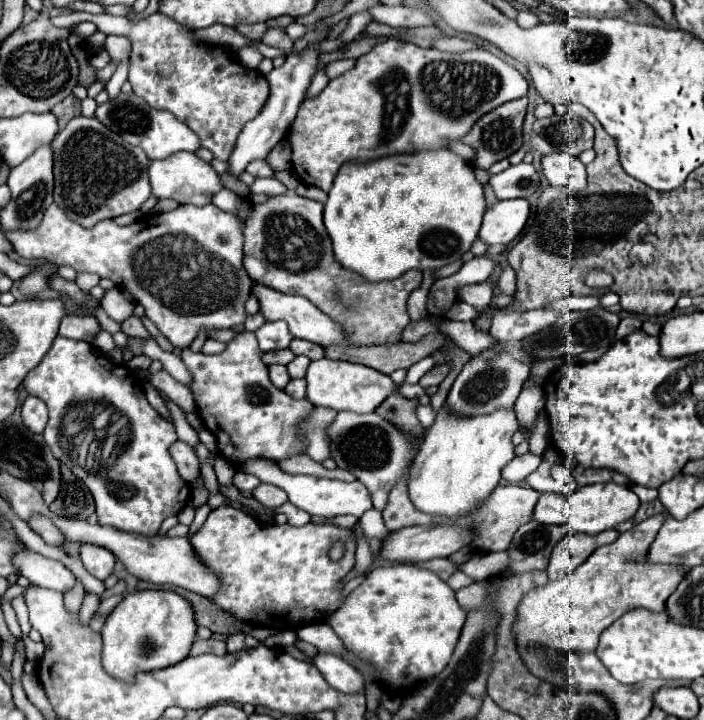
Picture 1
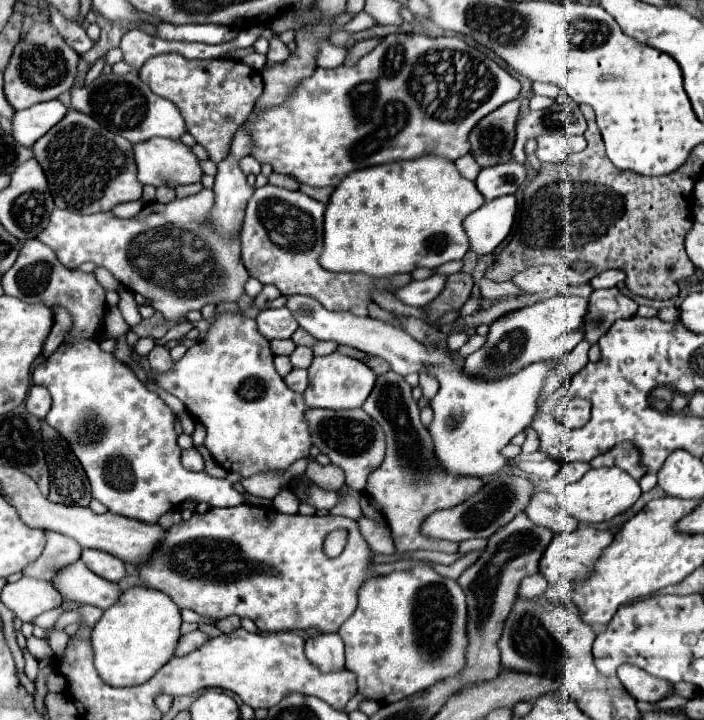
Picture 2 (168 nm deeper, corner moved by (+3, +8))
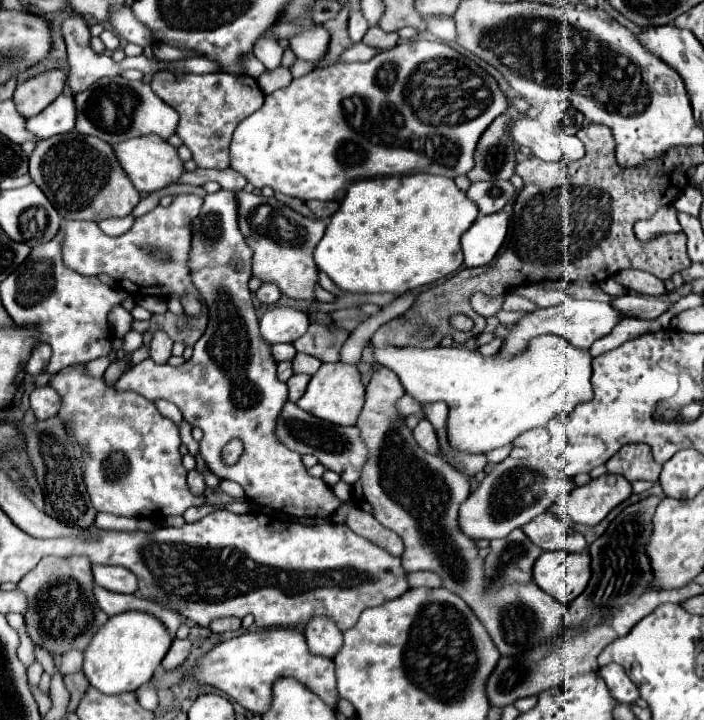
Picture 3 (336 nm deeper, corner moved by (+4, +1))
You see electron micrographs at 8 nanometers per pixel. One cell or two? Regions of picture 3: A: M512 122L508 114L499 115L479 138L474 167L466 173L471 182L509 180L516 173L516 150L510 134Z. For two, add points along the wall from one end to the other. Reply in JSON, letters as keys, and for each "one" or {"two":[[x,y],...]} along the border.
{"A":"one"}

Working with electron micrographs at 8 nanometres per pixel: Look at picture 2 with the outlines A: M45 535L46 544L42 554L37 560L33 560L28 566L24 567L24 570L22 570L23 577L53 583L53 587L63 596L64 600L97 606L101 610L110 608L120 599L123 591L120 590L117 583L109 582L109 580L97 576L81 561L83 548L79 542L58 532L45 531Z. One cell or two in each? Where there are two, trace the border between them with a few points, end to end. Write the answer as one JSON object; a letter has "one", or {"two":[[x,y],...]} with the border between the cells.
{"A":{"two":[[80,560],[77,559],[69,566],[63,568],[51,580],[52,582]]}}

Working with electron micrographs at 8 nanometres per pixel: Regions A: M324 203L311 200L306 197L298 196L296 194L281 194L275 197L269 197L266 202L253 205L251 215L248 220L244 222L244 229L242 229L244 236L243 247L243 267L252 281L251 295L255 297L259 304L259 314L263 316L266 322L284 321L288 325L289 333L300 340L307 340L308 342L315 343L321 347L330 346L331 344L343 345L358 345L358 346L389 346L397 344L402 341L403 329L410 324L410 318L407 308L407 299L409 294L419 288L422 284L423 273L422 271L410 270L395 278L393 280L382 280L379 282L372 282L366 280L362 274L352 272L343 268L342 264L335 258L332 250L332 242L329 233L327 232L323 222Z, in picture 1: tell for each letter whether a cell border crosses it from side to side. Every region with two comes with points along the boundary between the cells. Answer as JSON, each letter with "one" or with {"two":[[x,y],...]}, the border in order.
{"A":{"two":[[252,283],[257,281],[283,293],[306,297],[341,327],[345,338],[350,344]]}}

